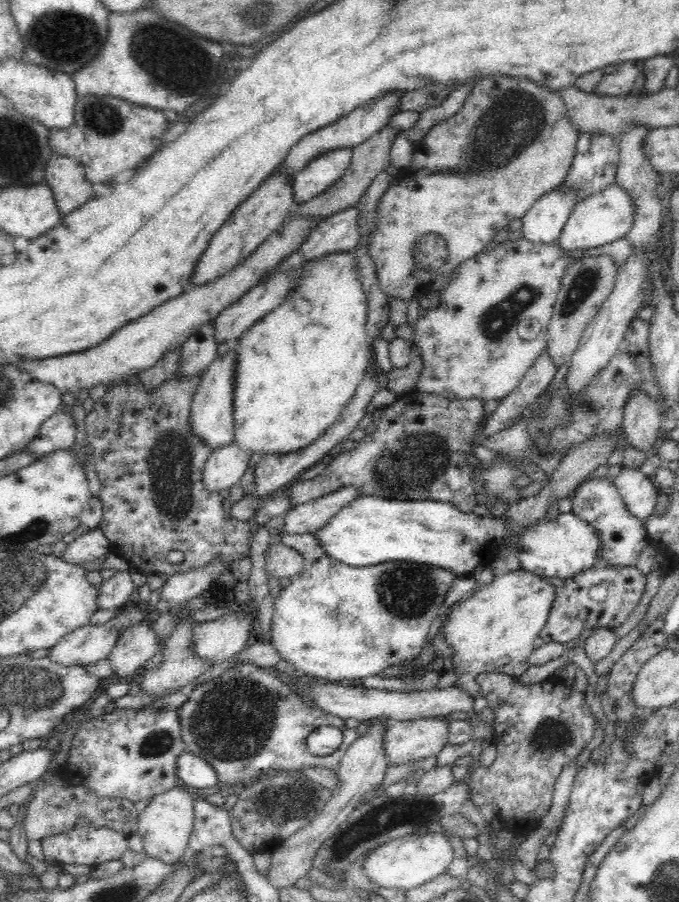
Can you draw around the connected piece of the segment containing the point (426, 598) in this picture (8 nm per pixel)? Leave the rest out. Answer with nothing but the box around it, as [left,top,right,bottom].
[270,555,458,683]

